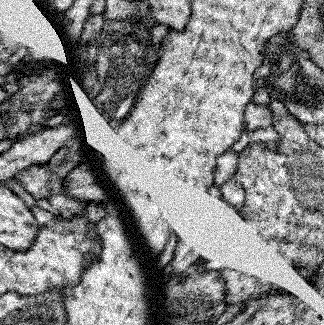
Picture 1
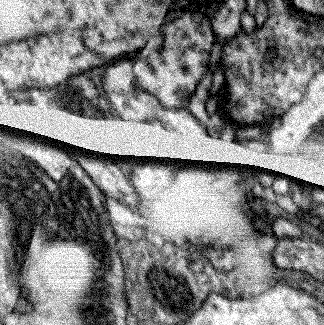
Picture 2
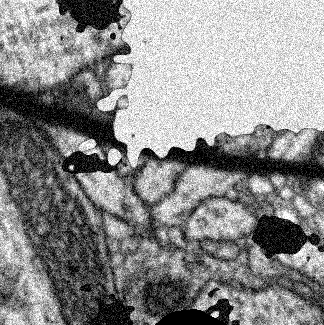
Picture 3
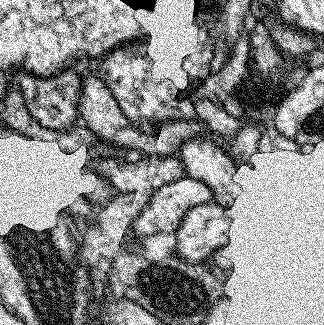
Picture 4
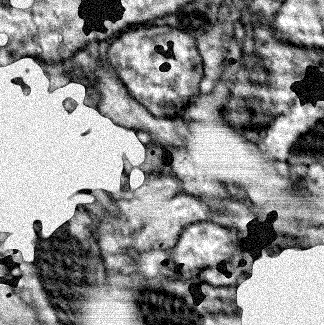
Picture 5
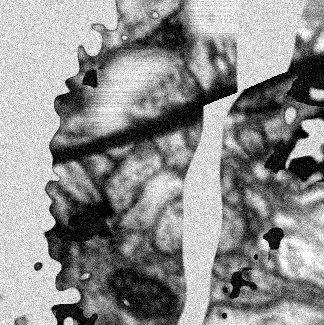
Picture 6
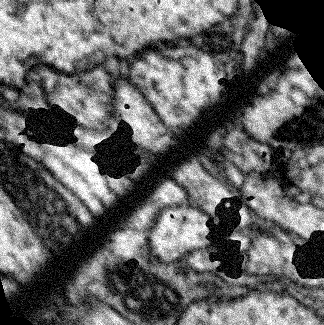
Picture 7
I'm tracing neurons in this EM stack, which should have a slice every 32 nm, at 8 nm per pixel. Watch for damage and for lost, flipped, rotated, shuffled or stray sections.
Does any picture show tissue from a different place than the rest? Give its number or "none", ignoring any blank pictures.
1

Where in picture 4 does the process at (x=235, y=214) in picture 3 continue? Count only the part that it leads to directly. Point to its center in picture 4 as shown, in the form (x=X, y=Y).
(x=206, y=228)

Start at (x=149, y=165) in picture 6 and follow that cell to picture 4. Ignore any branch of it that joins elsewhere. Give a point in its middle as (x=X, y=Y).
(x=105, y=239)

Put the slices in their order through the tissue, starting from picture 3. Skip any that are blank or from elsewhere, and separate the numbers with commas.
3, 2, 6, 5, 7, 4

